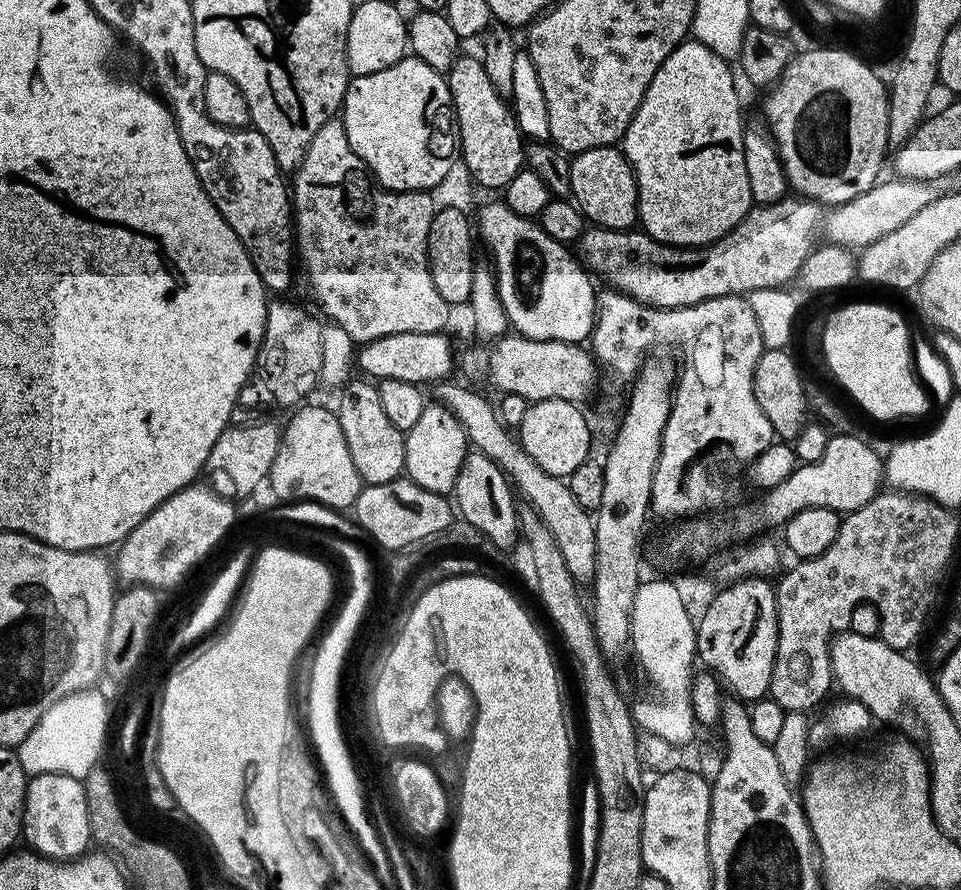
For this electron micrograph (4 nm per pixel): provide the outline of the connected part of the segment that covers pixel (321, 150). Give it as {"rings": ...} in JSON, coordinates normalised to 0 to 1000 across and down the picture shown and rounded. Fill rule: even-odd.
{"rings":[[[354,133],[341,135],[339,142],[327,151],[327,160],[323,160],[316,181],[305,198],[308,199],[302,202],[302,224],[306,239],[306,279],[311,296],[312,292],[316,296],[320,319],[334,348],[342,355],[340,358],[360,371],[370,389],[419,373],[461,374],[468,343],[452,326],[445,302],[445,264],[455,226],[450,226],[444,215],[406,216],[392,209],[377,178],[368,173]]]}

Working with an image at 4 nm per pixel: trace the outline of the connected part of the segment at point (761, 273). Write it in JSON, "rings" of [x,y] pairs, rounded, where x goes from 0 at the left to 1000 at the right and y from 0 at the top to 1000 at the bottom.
{"rings":[[[820,218],[815,225],[804,229],[792,229],[779,234],[777,240],[754,265],[748,265],[736,276],[691,274],[669,258],[612,254],[604,262],[601,278],[607,296],[621,311],[624,309],[626,313],[634,315],[637,318],[634,320],[640,327],[650,328],[652,333],[675,346],[713,346],[748,333],[777,330],[789,324],[820,321],[823,315],[825,318],[831,311],[835,294],[839,294],[839,290],[845,284],[854,256],[854,230],[847,225]]]}

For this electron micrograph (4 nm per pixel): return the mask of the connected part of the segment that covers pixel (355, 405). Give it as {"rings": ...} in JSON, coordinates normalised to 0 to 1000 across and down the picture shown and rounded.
{"rings":[[[379,425],[374,426],[357,433],[358,446],[352,457],[354,478],[360,488],[360,501],[364,501],[364,515],[368,515],[376,540],[380,545],[401,544],[420,530],[421,487],[414,484],[406,470],[402,470],[392,433]]]}

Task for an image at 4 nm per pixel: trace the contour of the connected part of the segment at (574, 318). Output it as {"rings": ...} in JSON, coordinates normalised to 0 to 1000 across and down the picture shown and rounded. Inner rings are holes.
{"rings":[[[523,227],[508,229],[501,236],[497,261],[504,264],[512,282],[518,330],[522,335],[530,365],[540,376],[553,382],[580,382],[590,387],[604,387],[615,379],[616,369],[620,364],[622,328],[616,325],[617,311],[610,304],[609,298],[598,287],[595,289],[588,275],[572,267],[572,263],[562,257],[557,246],[535,240]]]}

